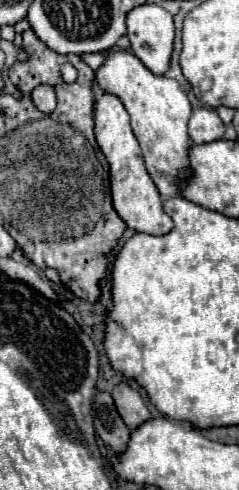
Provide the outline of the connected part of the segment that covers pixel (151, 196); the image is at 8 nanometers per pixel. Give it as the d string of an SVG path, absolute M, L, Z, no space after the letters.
M103 93L103 97L97 99L95 137L111 167L111 195L113 195L113 207L119 213L119 217L127 223L127 227L141 233L149 233L149 235L169 233L173 229L173 221L163 211L163 201L159 197L159 191L145 169L141 147L129 125L129 113L125 105L119 101L119 97L111 93Z

